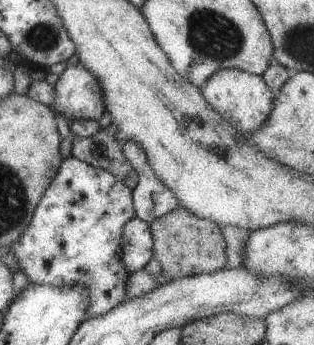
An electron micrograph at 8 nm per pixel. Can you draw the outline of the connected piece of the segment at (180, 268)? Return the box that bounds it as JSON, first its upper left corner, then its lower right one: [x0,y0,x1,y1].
[150,206,227,280]

